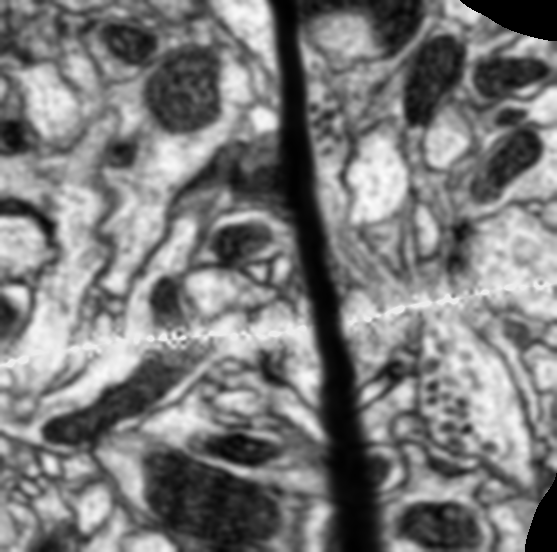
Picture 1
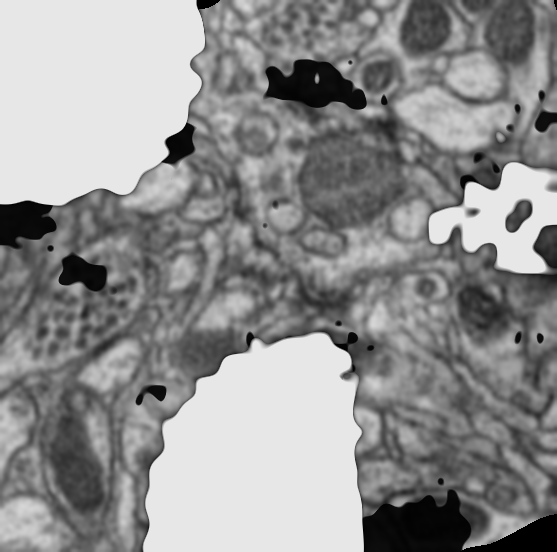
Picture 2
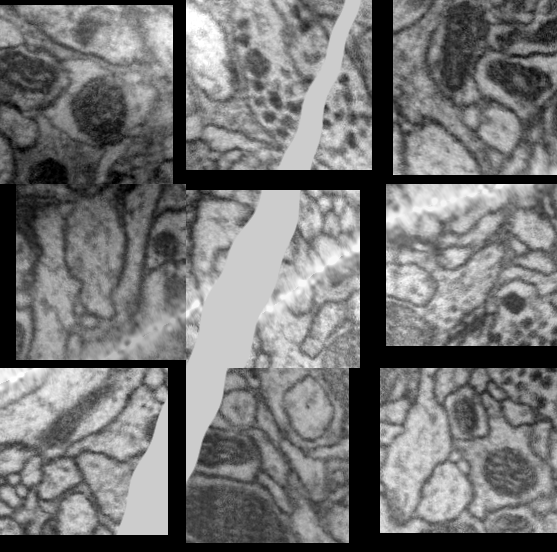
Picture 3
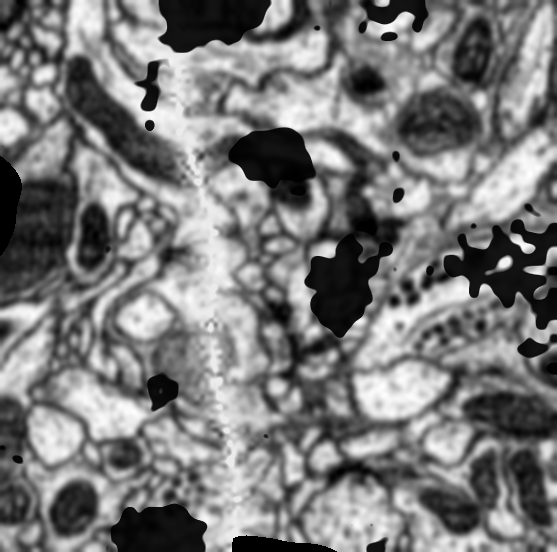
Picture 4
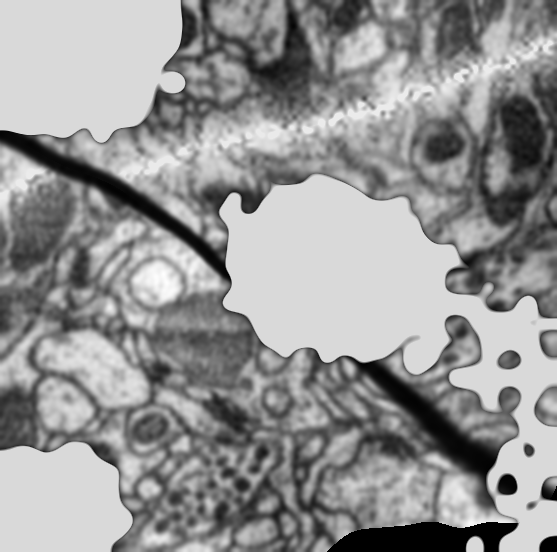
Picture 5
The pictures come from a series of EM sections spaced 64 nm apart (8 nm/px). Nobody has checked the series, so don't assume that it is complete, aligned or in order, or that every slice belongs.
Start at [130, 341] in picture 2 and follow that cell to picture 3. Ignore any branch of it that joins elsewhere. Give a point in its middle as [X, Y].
[202, 41]

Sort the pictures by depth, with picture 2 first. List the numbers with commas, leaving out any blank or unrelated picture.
2, 5, 3, 4, 1

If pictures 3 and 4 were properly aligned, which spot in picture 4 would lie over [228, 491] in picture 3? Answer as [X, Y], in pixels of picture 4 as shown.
[55, 234]

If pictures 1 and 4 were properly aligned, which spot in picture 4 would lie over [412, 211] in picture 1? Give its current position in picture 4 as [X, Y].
[381, 428]

